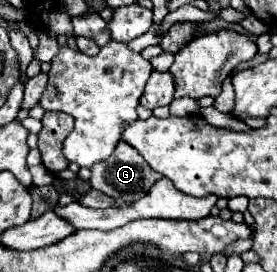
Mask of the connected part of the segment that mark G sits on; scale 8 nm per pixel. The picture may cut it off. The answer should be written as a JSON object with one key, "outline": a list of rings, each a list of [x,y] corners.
{"outline":[[[119,142],[107,160],[91,166],[91,186],[109,198],[133,202],[143,198],[161,178],[127,142]]]}

